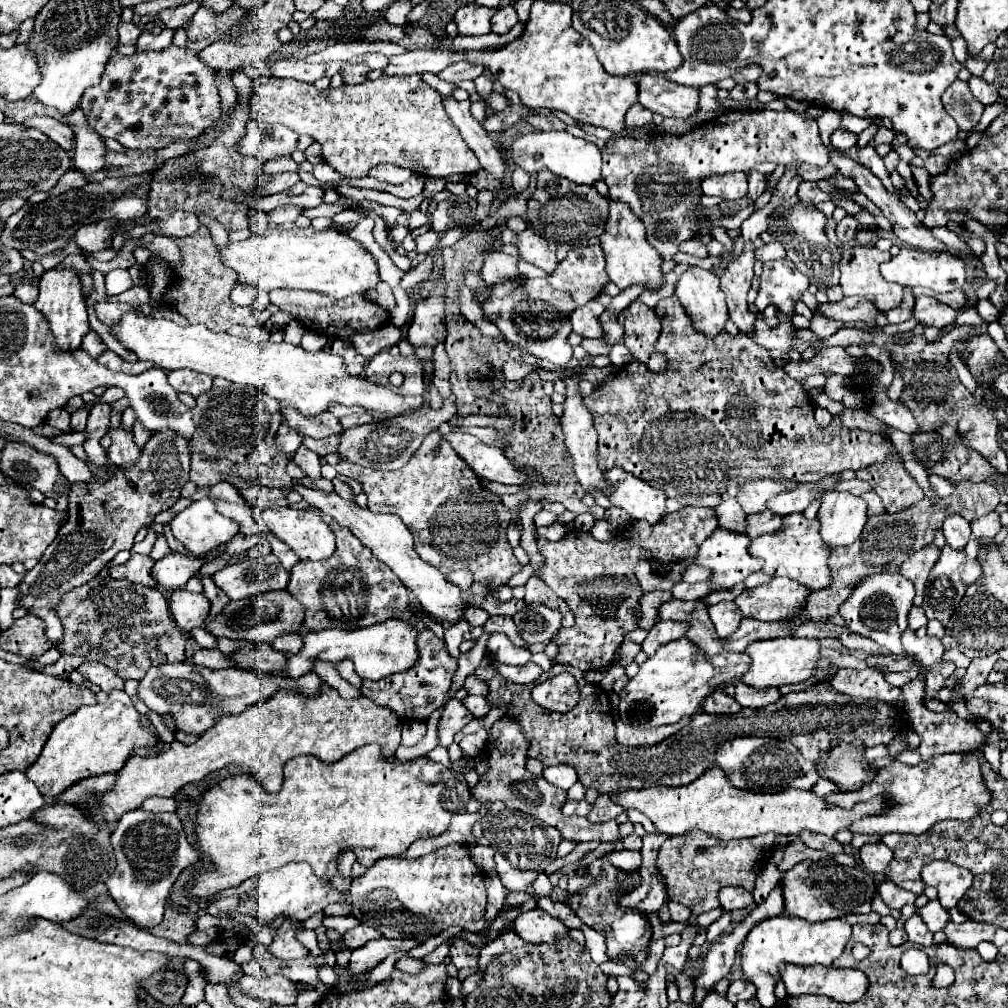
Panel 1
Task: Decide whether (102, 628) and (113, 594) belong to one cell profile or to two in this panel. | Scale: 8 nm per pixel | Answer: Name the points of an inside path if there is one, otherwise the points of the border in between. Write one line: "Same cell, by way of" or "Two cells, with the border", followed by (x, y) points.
Same cell, by way of (116, 619)

